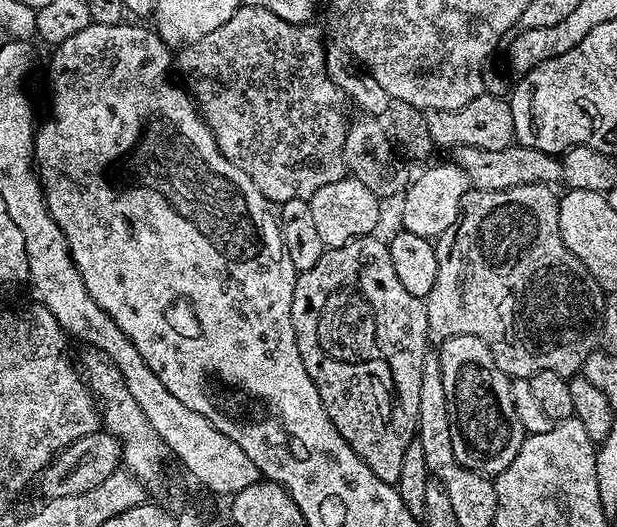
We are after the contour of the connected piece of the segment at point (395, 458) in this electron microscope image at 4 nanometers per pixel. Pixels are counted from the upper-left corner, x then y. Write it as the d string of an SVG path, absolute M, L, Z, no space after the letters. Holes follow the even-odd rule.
M362 235L359 239L348 241L339 247L327 247L316 265L312 269L301 272L296 281L296 289L292 297L292 325L294 326L294 336L296 345L300 349L300 357L304 361L304 369L308 369L308 377L316 385L320 393L320 401L328 413L328 417L336 425L336 429L344 437L348 446L359 455L380 477L380 481L397 484L400 477L400 464L404 462L404 451L408 449L410 443L415 442L418 433L418 410L420 409L420 377L424 369L424 361L428 354L426 346L432 343L430 326L428 325L428 313L423 300L412 297L408 289L404 289L400 277L396 277L396 269L392 265L389 246L385 242L381 243L374 235ZM402 327L406 327L406 345L404 345L404 355L402 355Z

